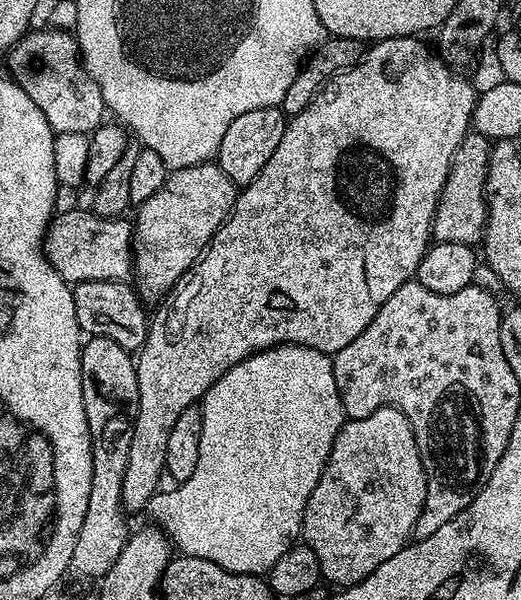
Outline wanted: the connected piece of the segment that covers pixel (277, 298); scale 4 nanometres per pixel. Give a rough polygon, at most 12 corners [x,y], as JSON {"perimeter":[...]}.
{"perimeter":[[374,41],[288,118],[135,357],[121,504],[185,409],[414,280],[478,92]]}

